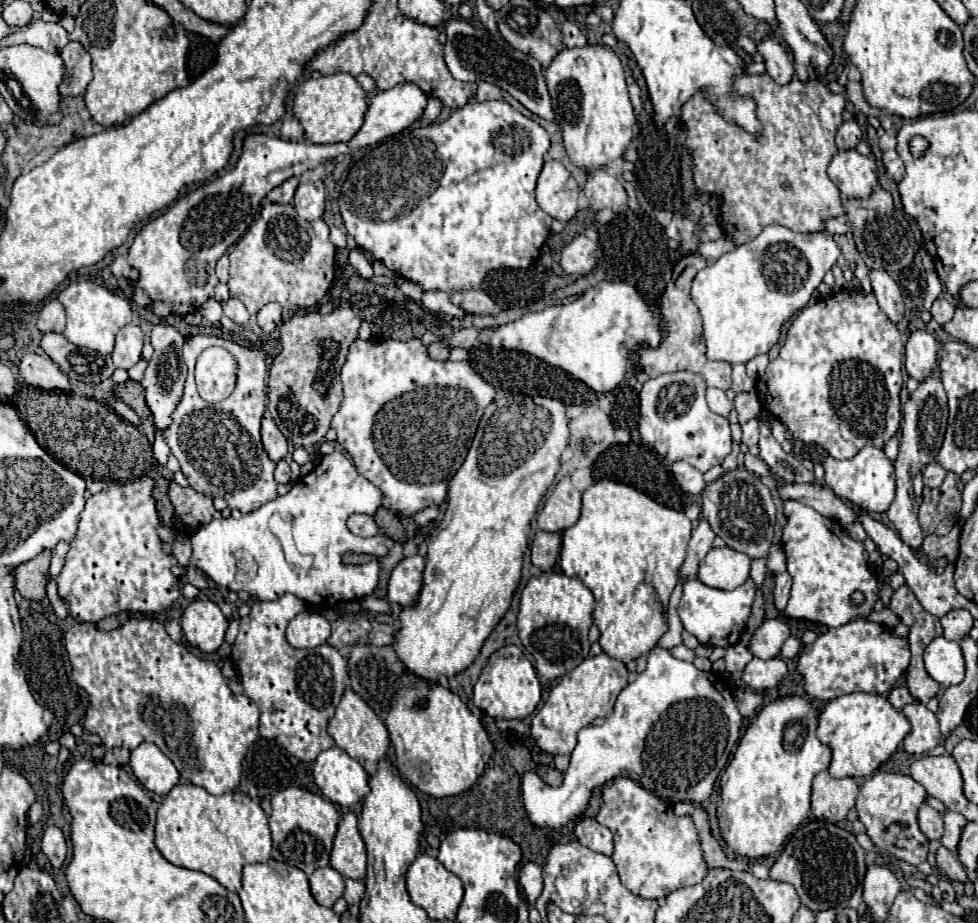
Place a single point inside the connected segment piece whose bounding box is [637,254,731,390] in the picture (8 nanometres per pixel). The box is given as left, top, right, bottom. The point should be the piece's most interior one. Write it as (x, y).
(682, 348)

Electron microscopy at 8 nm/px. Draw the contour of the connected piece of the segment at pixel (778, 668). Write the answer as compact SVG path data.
M751 658L751 662L743 670L743 682L753 690L775 688L777 682L785 676L785 672L787 666L781 658L771 658L771 660Z

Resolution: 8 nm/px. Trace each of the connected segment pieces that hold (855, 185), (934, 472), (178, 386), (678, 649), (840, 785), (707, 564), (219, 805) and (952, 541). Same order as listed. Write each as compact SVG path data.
M845 150L833 156L829 178L847 198L869 198L877 186L877 164L875 160L861 156L857 150Z
M931 462L931 464L927 464L925 470L923 470L923 484L925 484L927 488L937 488L937 486L943 482L945 476L947 476L947 472L945 472L937 462Z
M157 324L151 330L151 344L153 344L153 356L149 360L149 366L141 378L141 386L145 392L145 402L153 414L153 424L155 424L155 442L153 442L153 452L159 464L167 464L169 456L169 446L163 438L165 428L171 426L171 414L175 406L179 404L179 398L183 398L183 386L187 380L187 364L183 362L183 342L185 338L171 326L167 324Z
M685 644L673 646L669 652L671 652L675 658L679 658L679 660L687 660L687 662L693 662L693 660L695 660L695 652L689 650Z
M819 772L813 780L811 810L815 818L841 822L855 806L859 786L853 778L833 778L829 772Z
M729 546L711 548L699 564L697 578L711 588L733 590L749 578L749 566L751 558L747 554L739 554Z
M181 782L159 804L155 846L171 864L205 872L227 890L239 892L243 866L249 862L269 862L271 830L267 814L247 794L213 796L205 788Z
M959 524L953 526L953 530L947 536L925 536L923 540L923 552L929 556L929 560L947 558L947 562L953 562L959 552Z

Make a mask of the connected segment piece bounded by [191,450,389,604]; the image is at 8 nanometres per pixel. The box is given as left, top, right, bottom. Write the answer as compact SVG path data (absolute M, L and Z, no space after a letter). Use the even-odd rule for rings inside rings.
M335 450L323 456L313 472L295 482L285 496L277 496L239 520L229 516L201 526L191 536L191 564L219 586L233 592L245 590L257 600L275 600L287 592L309 604L357 600L373 594L379 562L371 560L365 566L349 568L341 556L349 550L385 556L389 538L383 534L359 538L349 532L347 518L355 512L375 514L379 506L381 490L355 470L347 454Z

